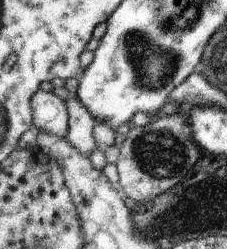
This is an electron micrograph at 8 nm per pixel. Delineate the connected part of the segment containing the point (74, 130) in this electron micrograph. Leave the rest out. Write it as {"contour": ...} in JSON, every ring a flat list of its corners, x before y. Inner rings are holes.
{"contour":[[70,94,65,100,68,110,68,133,67,142,73,148,79,150,79,154,89,157,96,142,93,136,93,128,97,120,85,108,76,94]]}

